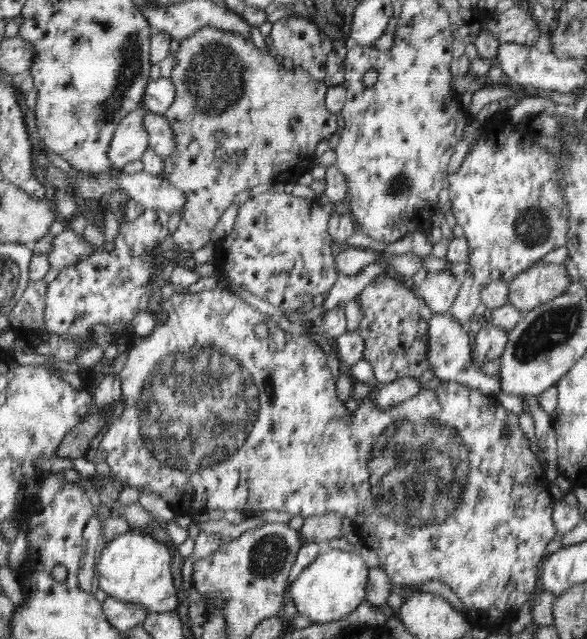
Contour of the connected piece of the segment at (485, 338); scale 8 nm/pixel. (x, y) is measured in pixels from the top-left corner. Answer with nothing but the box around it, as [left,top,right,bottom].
[472,323,508,363]

